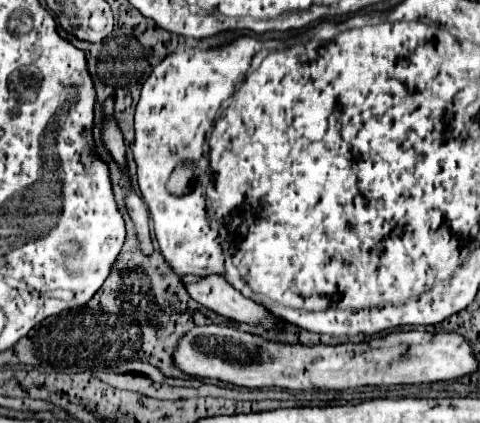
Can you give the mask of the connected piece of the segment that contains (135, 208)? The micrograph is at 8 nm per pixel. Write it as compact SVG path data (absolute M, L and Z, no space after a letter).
M134 191L128 193L126 205L128 205L128 213L132 215L132 221L136 221L136 233L138 233L138 237L142 237L142 251L150 253L152 243L150 243L150 237L148 237L148 221L150 221L148 207Z

